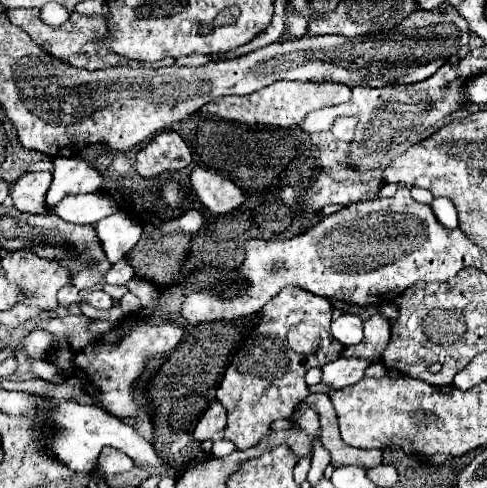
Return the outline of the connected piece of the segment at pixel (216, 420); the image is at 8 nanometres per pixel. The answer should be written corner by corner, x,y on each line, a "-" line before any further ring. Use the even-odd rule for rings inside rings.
213,402
213,404
203,412
203,416
201,416
201,420
197,422
193,434
195,434
195,438
197,438
199,442
209,440
209,438
213,438
213,434
217,434
219,430
225,428
225,422
227,422
227,412
225,412
225,408
223,408
219,402

